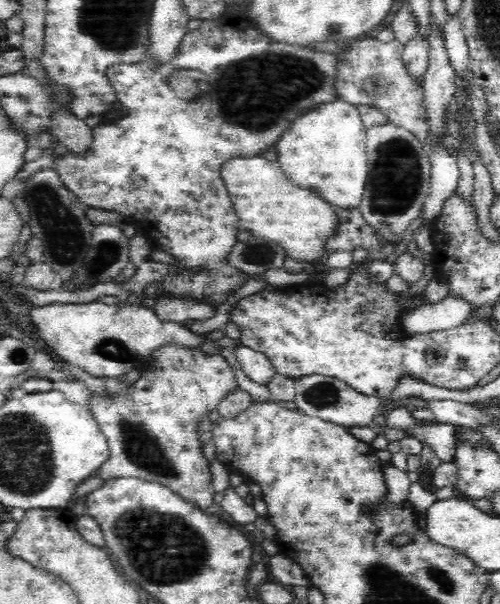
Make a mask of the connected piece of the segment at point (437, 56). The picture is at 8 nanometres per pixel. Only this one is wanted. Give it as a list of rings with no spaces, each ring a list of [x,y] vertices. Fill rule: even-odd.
[[[435,29],[433,33],[427,33],[426,40],[430,45],[429,61],[421,83],[426,95],[426,120],[430,122],[431,133],[440,134],[445,125],[445,113],[453,106],[457,91],[455,72],[448,53],[445,53],[444,35],[441,37]]]

